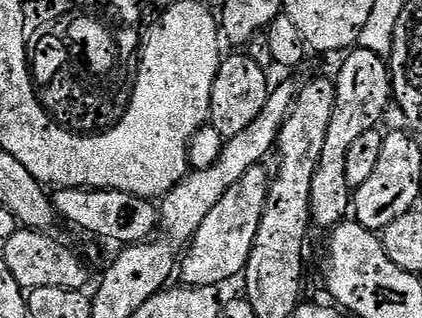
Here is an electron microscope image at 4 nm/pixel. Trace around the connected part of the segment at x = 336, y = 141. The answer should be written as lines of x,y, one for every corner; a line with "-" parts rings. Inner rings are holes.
358,48
352,49
347,56
339,70
339,78
334,79
335,107
329,120
328,131
325,132
325,136
333,136
333,150
343,150
345,156
358,137
380,125
378,122
382,120
387,105
392,105
393,102
388,63
373,52

